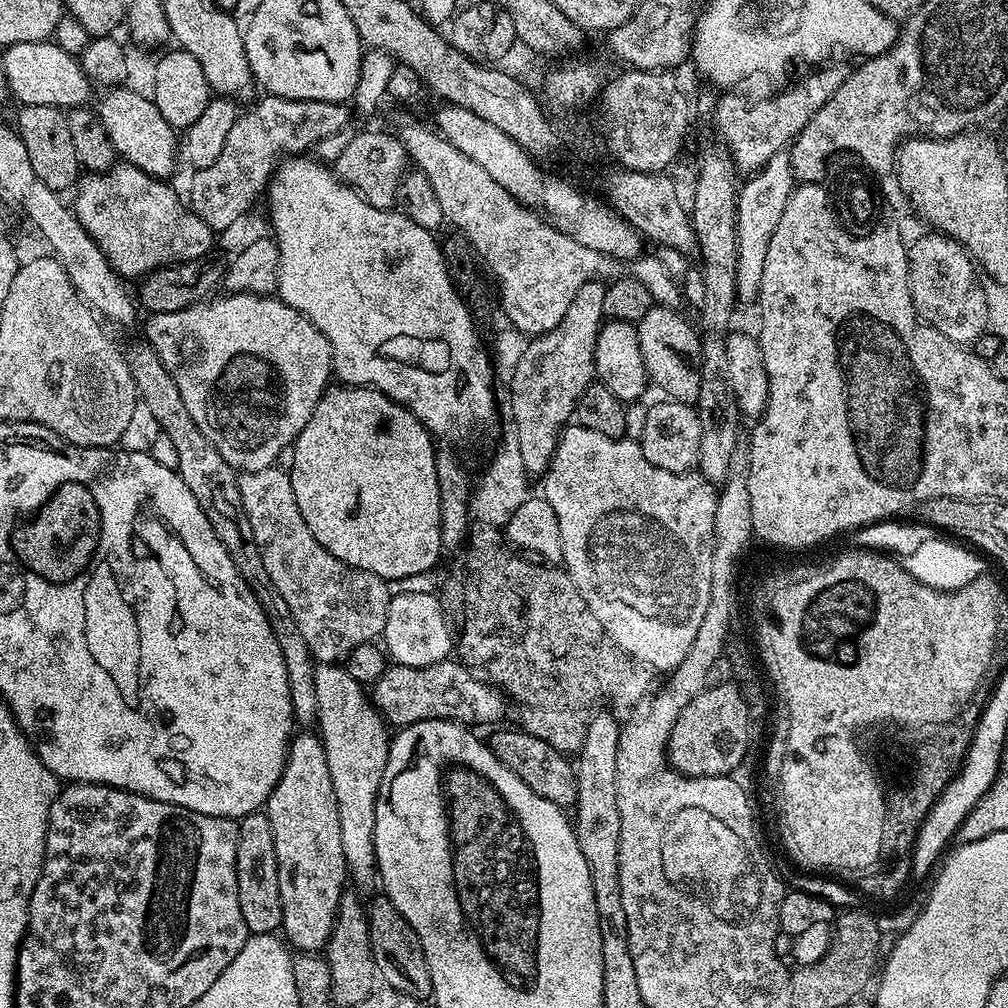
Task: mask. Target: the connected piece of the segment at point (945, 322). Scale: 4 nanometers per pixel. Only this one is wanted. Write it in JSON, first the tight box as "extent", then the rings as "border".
{"extent":[908,233,988,345],"border":[[[929,233],[908,244],[908,281],[915,312],[946,338],[969,345],[987,331],[988,296],[964,245],[944,233]]]}

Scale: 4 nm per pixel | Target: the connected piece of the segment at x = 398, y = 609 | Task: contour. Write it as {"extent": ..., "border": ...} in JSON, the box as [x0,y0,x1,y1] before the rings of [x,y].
{"extent":[382,593,454,666],"border":[[[406,593],[393,596],[390,610],[386,610],[382,644],[387,655],[402,666],[434,666],[449,659],[454,652],[454,628],[442,610],[439,595]]]}

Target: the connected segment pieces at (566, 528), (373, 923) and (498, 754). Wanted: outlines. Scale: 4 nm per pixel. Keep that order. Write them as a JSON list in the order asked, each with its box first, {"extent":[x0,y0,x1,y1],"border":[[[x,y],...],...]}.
[{"extent":[542,422,718,674],"border":[[[578,422],[567,425],[560,433],[560,439],[556,442],[556,449],[548,469],[542,473],[544,480],[544,492],[542,498],[550,502],[554,515],[558,518],[558,534],[562,536],[562,564],[568,573],[568,577],[574,582],[574,586],[582,594],[586,606],[602,622],[602,630],[619,648],[636,661],[637,665],[653,664],[663,674],[671,673],[684,661],[686,654],[690,654],[690,646],[698,638],[698,626],[706,618],[706,606],[710,602],[710,590],[712,589],[712,539],[714,538],[714,510],[716,509],[716,497],[718,488],[715,483],[707,480],[696,470],[687,472],[671,472],[654,466],[649,462],[646,454],[642,454],[639,443],[632,438],[618,436],[603,436],[598,430],[583,428]]]},{"extent":[366,894,432,1001],"border":[[[377,894],[372,900],[372,905],[367,905],[366,915],[370,950],[377,977],[387,987],[412,998],[427,1001],[432,995],[432,979],[426,966],[422,942],[418,942],[418,934],[414,934],[410,922],[406,922],[406,918],[398,914],[398,906],[394,906],[394,902],[390,902],[390,898],[383,894]]]},{"extent":[490,727,576,809],"border":[[[519,727],[499,728],[495,729],[497,732],[490,739],[494,758],[498,758],[502,766],[514,770],[514,774],[518,774],[518,778],[522,778],[522,782],[534,790],[534,794],[554,802],[559,808],[571,809],[576,802],[576,770],[573,761],[565,753],[550,746],[550,742],[542,742],[542,738],[534,738],[534,734]]]}]

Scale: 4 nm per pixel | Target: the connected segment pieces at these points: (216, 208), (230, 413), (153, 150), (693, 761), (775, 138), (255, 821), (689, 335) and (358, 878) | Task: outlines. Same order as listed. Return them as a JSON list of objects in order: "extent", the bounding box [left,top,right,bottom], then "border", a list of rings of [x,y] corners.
[{"extent":[187,94,350,234],"border":[[[267,94],[261,97],[249,112],[241,111],[237,115],[223,143],[222,154],[210,166],[191,173],[187,199],[192,199],[195,219],[206,222],[213,233],[220,234],[234,227],[247,214],[256,195],[259,192],[261,195],[267,189],[274,167],[281,157],[307,153],[315,149],[320,139],[338,134],[338,130],[350,123],[350,108],[344,102],[314,102]]]},{"extent":[160,292,333,473],"border":[[[234,292],[223,294],[217,300],[215,298],[205,298],[199,303],[194,303],[190,307],[182,310],[175,310],[174,313],[164,313],[160,316],[164,322],[164,348],[162,347],[162,359],[166,370],[178,382],[178,394],[182,394],[182,402],[186,402],[186,410],[190,410],[190,418],[194,418],[194,426],[210,438],[214,450],[226,458],[226,462],[237,473],[257,472],[263,468],[271,468],[276,463],[278,453],[282,446],[296,443],[296,435],[310,422],[310,414],[314,414],[314,406],[318,406],[320,399],[324,397],[330,381],[333,379],[332,351],[330,342],[314,322],[310,322],[298,310],[291,308],[285,300],[271,296],[255,296],[249,292]]]},{"extent":[98,86,178,178],"border":[[[121,86],[109,89],[98,107],[98,115],[106,130],[110,142],[116,148],[117,157],[127,163],[138,166],[146,174],[157,178],[168,178],[177,171],[176,152],[178,156],[178,132],[170,127],[162,117],[153,101],[144,95]]]},{"extent":[668,688,745,776],"border":[[[705,688],[704,691],[698,693],[693,700],[684,707],[682,712],[678,714],[678,718],[674,722],[674,726],[670,730],[670,738],[668,739],[668,763],[676,771],[681,772],[683,776],[726,776],[732,774],[732,765],[736,764],[739,760],[741,752],[744,750],[745,741],[745,710],[744,704],[740,701],[740,696],[736,695],[736,692],[732,688],[716,688],[715,691],[711,691]]]},{"extent":[712,63,849,173],"border":[[[825,63],[823,66],[809,71],[812,73],[802,77],[793,88],[788,88],[785,92],[770,97],[769,100],[760,100],[757,104],[743,104],[738,97],[732,96],[736,94],[721,95],[724,97],[717,102],[716,109],[712,112],[712,120],[716,123],[716,132],[721,136],[720,140],[731,156],[737,173],[757,172],[762,166],[766,166],[766,162],[770,162],[770,158],[781,155],[795,141],[796,135],[804,129],[806,122],[810,122],[810,118],[814,118],[814,114],[818,114],[818,110],[822,110],[822,106],[826,106],[826,102],[830,102],[834,90],[838,90],[838,86],[842,86],[842,82],[848,76],[849,69],[843,68],[840,64],[843,63]]]},{"extent":[236,810,282,936],"border":[[[254,810],[241,816],[236,829],[236,877],[238,906],[242,906],[242,922],[246,922],[251,935],[266,936],[275,933],[282,922],[282,898],[278,882],[278,858],[274,850],[274,830],[270,830],[270,818],[264,810]]]},{"extent":[636,303,702,405],"border":[[[653,303],[646,314],[636,321],[638,347],[642,350],[642,362],[646,366],[646,374],[653,385],[661,388],[663,395],[669,400],[677,400],[683,404],[695,405],[699,398],[699,387],[702,381],[700,373],[701,333],[675,307],[667,304]]]},{"extent":[314,663,390,888],"border":[[[317,663],[314,694],[318,694],[316,724],[324,741],[326,766],[330,766],[330,782],[334,782],[334,798],[338,802],[338,826],[342,826],[342,854],[346,858],[348,876],[364,888],[377,879],[374,850],[374,810],[382,770],[386,770],[390,728],[376,710],[365,685],[354,682],[339,663]]]}]

